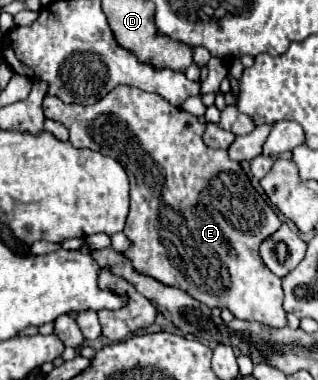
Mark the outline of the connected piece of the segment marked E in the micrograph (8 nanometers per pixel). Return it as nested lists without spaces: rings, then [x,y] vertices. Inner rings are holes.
[[[120,85],[116,89],[112,89],[104,99],[100,99],[96,105],[66,105],[56,97],[46,95],[44,97],[44,115],[46,119],[54,119],[60,121],[68,131],[70,131],[70,143],[76,149],[92,149],[92,151],[100,151],[116,161],[120,161],[124,165],[124,169],[128,171],[128,179],[130,179],[130,213],[126,219],[126,227],[124,227],[124,235],[130,239],[130,249],[124,251],[124,257],[128,257],[132,261],[132,267],[138,273],[148,273],[148,277],[156,277],[156,281],[170,285],[170,287],[178,287],[182,291],[186,291],[188,295],[192,295],[194,299],[198,299],[200,303],[208,305],[208,307],[218,307],[218,309],[228,309],[236,319],[242,321],[256,321],[268,327],[284,327],[286,321],[286,311],[282,307],[284,301],[284,293],[282,293],[282,279],[276,277],[262,261],[260,257],[260,241],[264,241],[264,237],[270,237],[272,233],[276,233],[276,229],[280,229],[282,221],[278,219],[278,215],[270,209],[270,205],[262,199],[262,195],[258,195],[258,191],[252,187],[248,175],[244,173],[244,169],[240,167],[238,161],[232,161],[228,157],[226,151],[220,149],[210,149],[204,145],[202,141],[202,133],[206,129],[206,121],[200,117],[194,117],[190,113],[184,113],[184,109],[172,107],[168,105],[168,101],[164,101],[160,95],[156,93],[146,93],[142,89],[136,87],[126,87]]]

